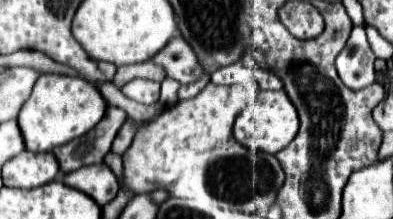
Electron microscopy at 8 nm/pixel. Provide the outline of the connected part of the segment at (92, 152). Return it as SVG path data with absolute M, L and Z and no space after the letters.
M108 107L102 121L94 129L90 129L84 137L78 137L68 145L56 147L54 155L60 163L60 171L72 173L80 167L102 163L104 157L110 153L112 141L118 129L124 125L126 117L128 117L126 111L118 107Z

